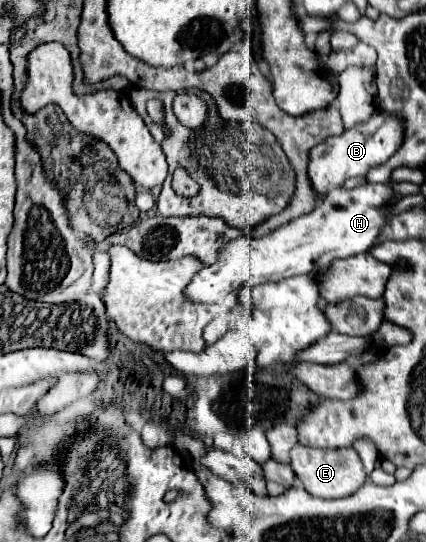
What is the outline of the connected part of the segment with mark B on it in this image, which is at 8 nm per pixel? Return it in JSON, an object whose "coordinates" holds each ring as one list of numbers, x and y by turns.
{"coordinates":[[372,113,372,117,364,123,358,123,356,127,344,131,338,137,328,137,324,143,316,145,312,149,310,165,308,165,308,175,312,181,312,187,316,189,318,195,324,195,328,185,342,187,344,179,348,177,366,177,372,167,378,167,392,157,404,141,404,125,398,115,392,113]]}

